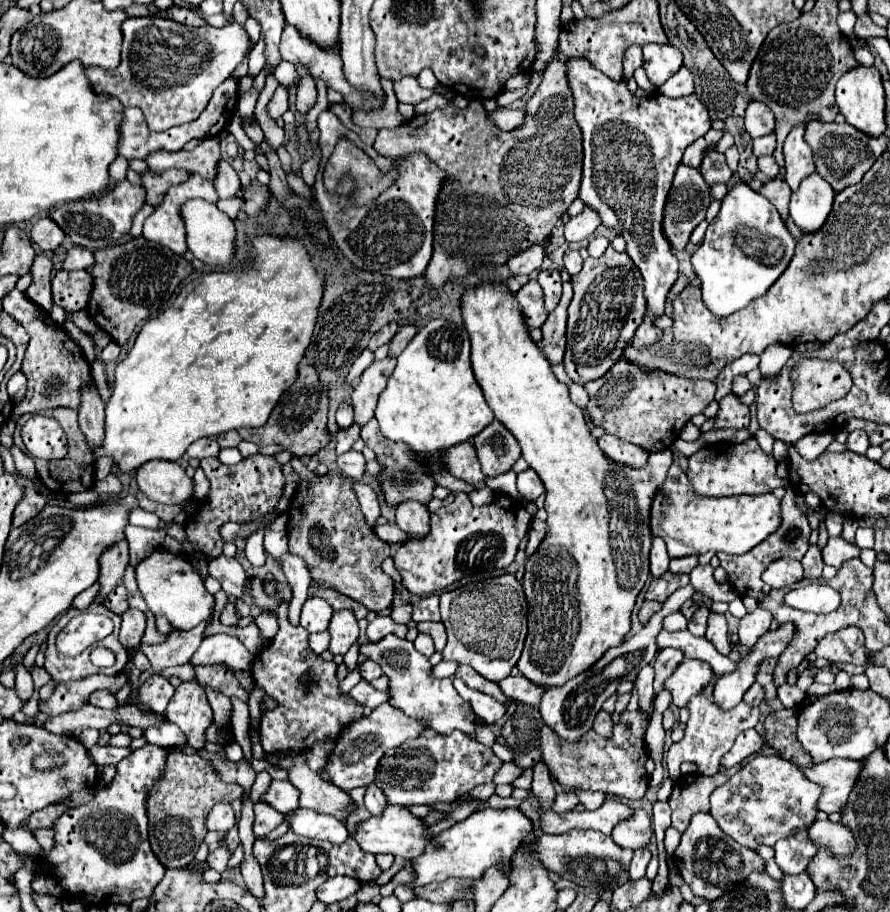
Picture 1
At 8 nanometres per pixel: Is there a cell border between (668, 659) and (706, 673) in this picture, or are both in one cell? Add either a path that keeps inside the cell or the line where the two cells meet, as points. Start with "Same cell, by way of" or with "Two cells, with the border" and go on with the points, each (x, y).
Two cells, with the border (664, 690), (665, 681), (679, 666), (679, 663), (684, 661), (684, 658)

